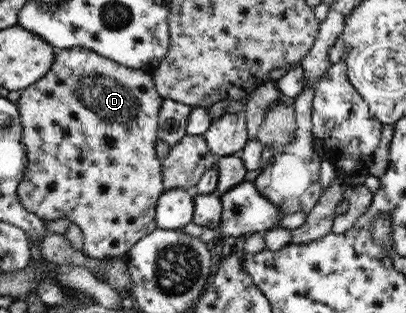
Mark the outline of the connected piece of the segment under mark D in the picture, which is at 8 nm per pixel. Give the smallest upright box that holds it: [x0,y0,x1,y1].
[16,47,164,259]

